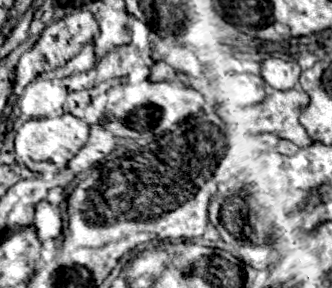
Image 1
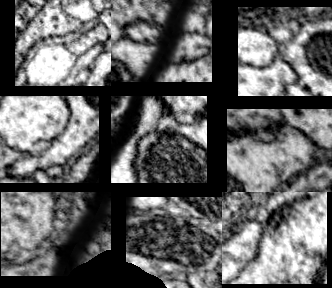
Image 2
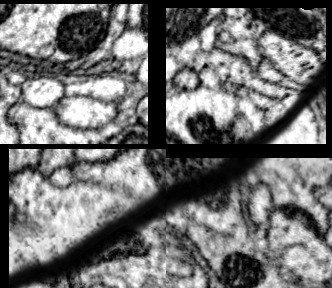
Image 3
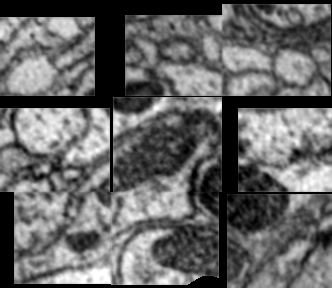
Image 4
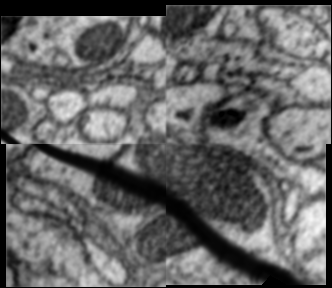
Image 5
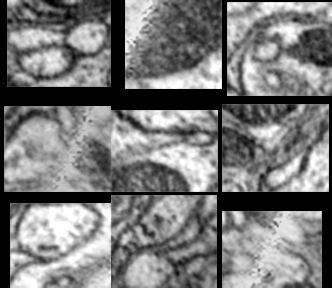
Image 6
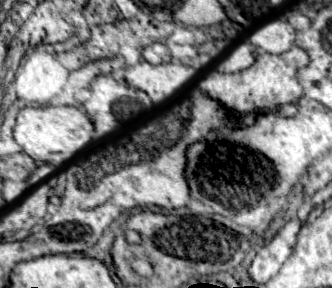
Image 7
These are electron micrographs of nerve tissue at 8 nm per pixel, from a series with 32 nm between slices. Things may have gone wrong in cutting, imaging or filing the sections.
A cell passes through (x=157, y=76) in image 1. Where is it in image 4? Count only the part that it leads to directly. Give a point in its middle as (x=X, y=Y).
(x=178, y=51)

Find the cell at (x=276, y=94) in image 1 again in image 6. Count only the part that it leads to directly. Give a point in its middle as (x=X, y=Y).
(x=86, y=82)

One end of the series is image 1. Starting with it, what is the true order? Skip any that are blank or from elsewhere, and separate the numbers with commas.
1, 3, 6, 5, 7, 2, 4

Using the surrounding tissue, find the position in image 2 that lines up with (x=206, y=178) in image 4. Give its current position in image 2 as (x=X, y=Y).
(x=144, y=153)

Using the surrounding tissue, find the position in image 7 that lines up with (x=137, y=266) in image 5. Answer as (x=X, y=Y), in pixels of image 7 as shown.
(x=242, y=264)

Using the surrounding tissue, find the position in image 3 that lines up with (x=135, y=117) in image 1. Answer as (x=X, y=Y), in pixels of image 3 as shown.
(x=216, y=131)

